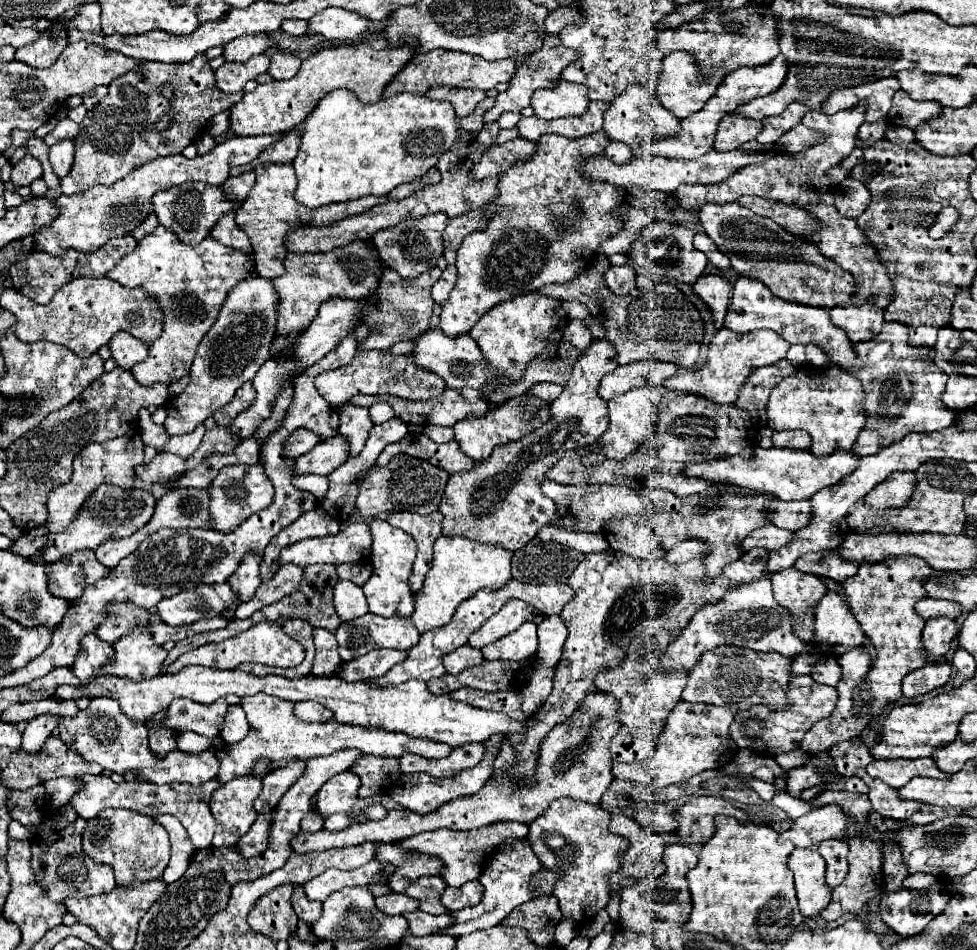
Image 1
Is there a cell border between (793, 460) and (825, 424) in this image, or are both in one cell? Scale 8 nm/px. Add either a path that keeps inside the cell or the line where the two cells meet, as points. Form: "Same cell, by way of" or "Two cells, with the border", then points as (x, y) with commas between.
Two cells, with the border (810, 450), (813, 452), (813, 455), (816, 455), (818, 458), (825, 458), (829, 455), (832, 455), (833, 451), (849, 450), (853, 448)

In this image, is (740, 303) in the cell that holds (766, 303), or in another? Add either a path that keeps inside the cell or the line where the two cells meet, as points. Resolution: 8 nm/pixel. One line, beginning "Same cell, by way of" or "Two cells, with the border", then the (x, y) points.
Same cell, by way of (750, 309)

